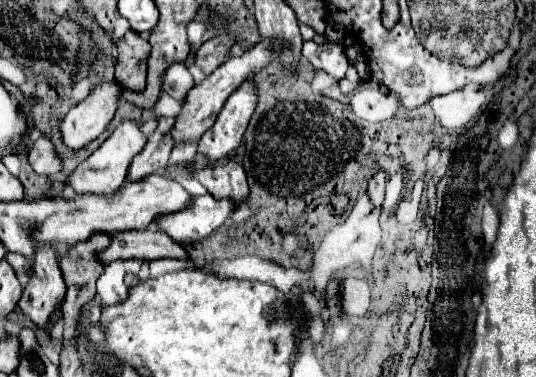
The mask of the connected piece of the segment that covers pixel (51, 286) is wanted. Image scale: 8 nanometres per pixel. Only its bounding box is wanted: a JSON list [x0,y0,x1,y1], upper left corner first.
[18,244,66,330]

